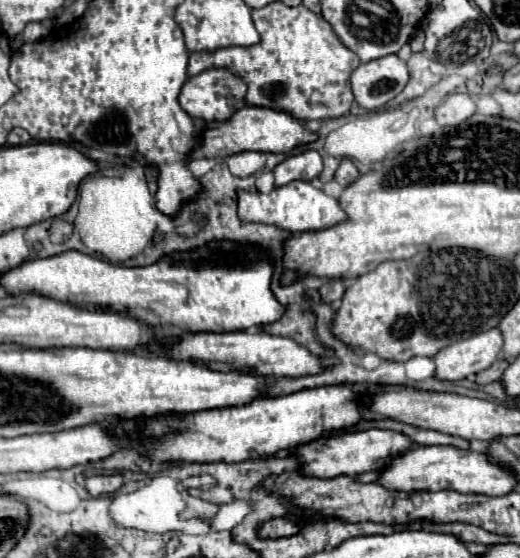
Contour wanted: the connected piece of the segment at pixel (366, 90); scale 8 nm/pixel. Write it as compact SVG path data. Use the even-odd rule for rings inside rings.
M397 55L361 63L351 75L353 95L363 109L379 109L389 103L405 89L407 81L407 65Z

